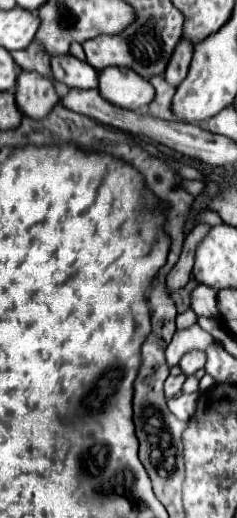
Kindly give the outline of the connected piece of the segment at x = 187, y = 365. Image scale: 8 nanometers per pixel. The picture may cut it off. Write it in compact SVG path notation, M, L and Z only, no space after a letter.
M189 351L187 355L183 355L183 359L179 361L179 367L183 369L185 375L193 375L195 371L203 369L205 365L205 353L203 351Z

